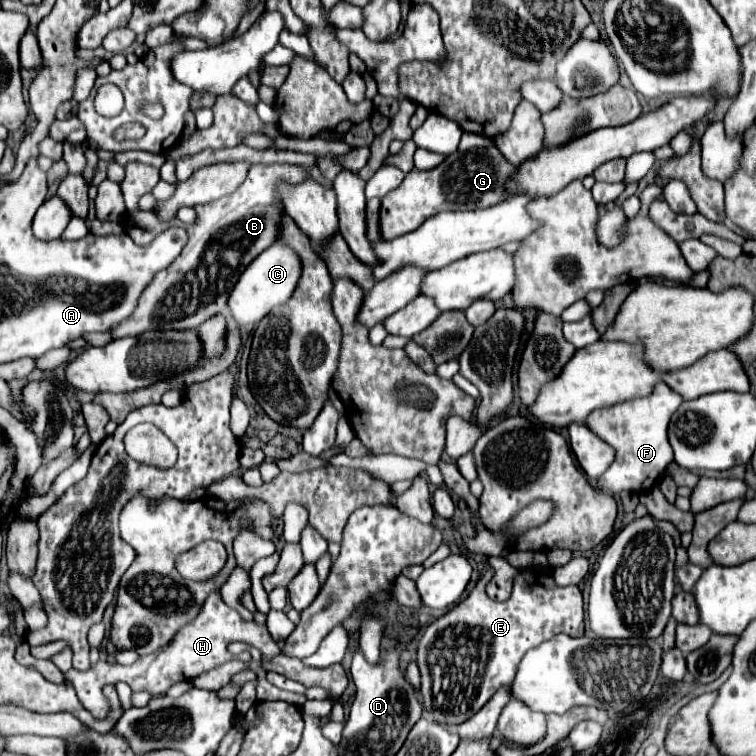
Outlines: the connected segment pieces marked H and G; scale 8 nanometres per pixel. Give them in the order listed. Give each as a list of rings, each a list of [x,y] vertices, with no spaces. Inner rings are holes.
[[[214,590],[202,610],[198,612],[198,616],[194,618],[194,622],[188,622],[186,626],[182,626],[182,630],[178,630],[178,634],[172,638],[172,642],[168,646],[164,646],[162,650],[156,650],[154,654],[148,656],[140,656],[134,664],[130,666],[122,666],[118,662],[110,664],[110,662],[102,662],[98,660],[98,664],[94,668],[87,671],[78,671],[74,668],[69,670],[66,674],[74,676],[76,680],[84,682],[102,682],[104,684],[116,684],[116,682],[126,682],[132,690],[148,690],[152,692],[152,696],[162,696],[166,694],[166,690],[180,682],[180,680],[190,680],[202,672],[208,672],[228,660],[242,660],[248,662],[250,660],[250,652],[240,652],[240,654],[232,654],[228,650],[228,646],[232,642],[246,642],[250,646],[254,646],[258,642],[258,638],[264,638],[264,656],[272,658],[278,654],[278,646],[274,642],[274,638],[270,636],[266,624],[258,624],[258,622],[246,622],[234,608],[226,606],[222,602],[222,596],[218,590]],[[140,662],[140,666],[138,666]]]
[[[496,148],[454,152],[432,170],[412,170],[406,174],[402,184],[382,198],[380,208],[380,230],[382,238],[394,240],[402,234],[414,232],[426,218],[444,212],[444,210],[476,210],[490,208],[498,202],[504,202],[510,196],[508,180],[516,172],[516,166],[510,164],[504,154]]]

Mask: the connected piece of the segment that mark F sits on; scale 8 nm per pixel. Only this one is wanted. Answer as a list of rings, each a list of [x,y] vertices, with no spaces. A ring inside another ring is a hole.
[[[658,382],[654,394],[638,400],[628,400],[622,404],[614,404],[608,408],[594,410],[586,424],[594,434],[598,434],[604,442],[608,442],[616,450],[616,458],[612,466],[596,480],[598,490],[618,496],[620,492],[644,492],[652,490],[668,464],[672,462],[672,446],[668,442],[668,424],[682,404],[682,396],[674,392],[666,382]]]

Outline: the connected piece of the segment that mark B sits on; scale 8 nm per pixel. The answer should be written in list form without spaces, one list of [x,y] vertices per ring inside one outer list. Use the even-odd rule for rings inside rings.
[[[278,162],[254,164],[248,172],[248,178],[234,194],[228,194],[208,204],[198,204],[194,208],[196,220],[188,226],[188,246],[180,252],[180,256],[168,270],[164,270],[146,286],[134,314],[116,328],[112,328],[112,336],[122,338],[138,336],[146,330],[198,328],[212,316],[226,312],[230,290],[236,286],[246,266],[268,246],[272,246],[272,242],[278,240],[284,216],[284,202],[278,190],[278,182],[288,182],[296,186],[298,182],[306,180],[314,180],[320,186],[332,188],[332,180],[324,178],[318,166],[294,166]],[[230,240],[234,240],[234,248],[224,248]],[[202,266],[212,266],[212,276],[198,276],[198,270]]]

